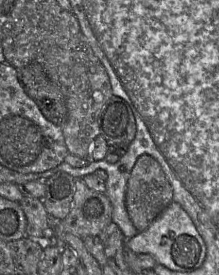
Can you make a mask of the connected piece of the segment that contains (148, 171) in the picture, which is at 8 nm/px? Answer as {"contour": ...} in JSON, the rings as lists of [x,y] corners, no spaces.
{"contour":[[[141,155],[130,172],[125,195],[127,213],[138,232],[147,229],[172,201],[172,187],[158,161]]]}

